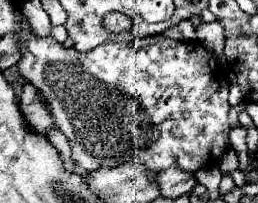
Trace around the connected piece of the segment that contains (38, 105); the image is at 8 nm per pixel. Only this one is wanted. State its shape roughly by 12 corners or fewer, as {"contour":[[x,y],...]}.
{"contour":[[24,85],[20,109],[42,135],[54,125],[42,97]]}

